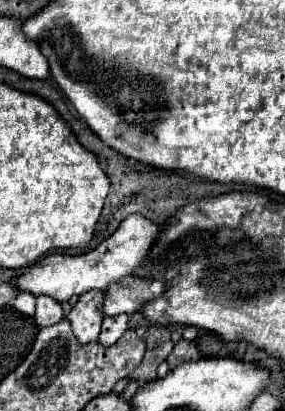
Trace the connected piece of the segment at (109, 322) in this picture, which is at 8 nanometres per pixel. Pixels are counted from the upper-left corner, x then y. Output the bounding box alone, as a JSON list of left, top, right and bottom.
[99,314,129,347]

